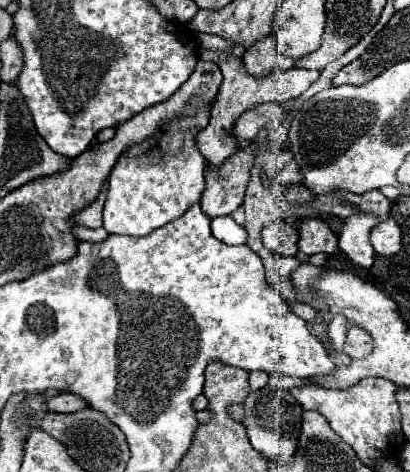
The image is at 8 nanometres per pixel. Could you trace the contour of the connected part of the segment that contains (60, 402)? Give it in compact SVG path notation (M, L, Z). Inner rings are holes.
M59 394L47 400L47 406L51 412L79 412L87 406L87 402L81 396L75 394Z

